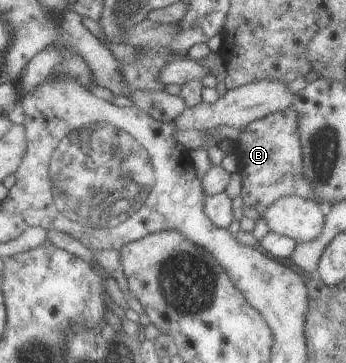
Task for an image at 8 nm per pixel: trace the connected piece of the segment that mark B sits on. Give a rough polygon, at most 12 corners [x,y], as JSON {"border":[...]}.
{"border":[[295,112],[240,126],[243,206],[314,199]]}

